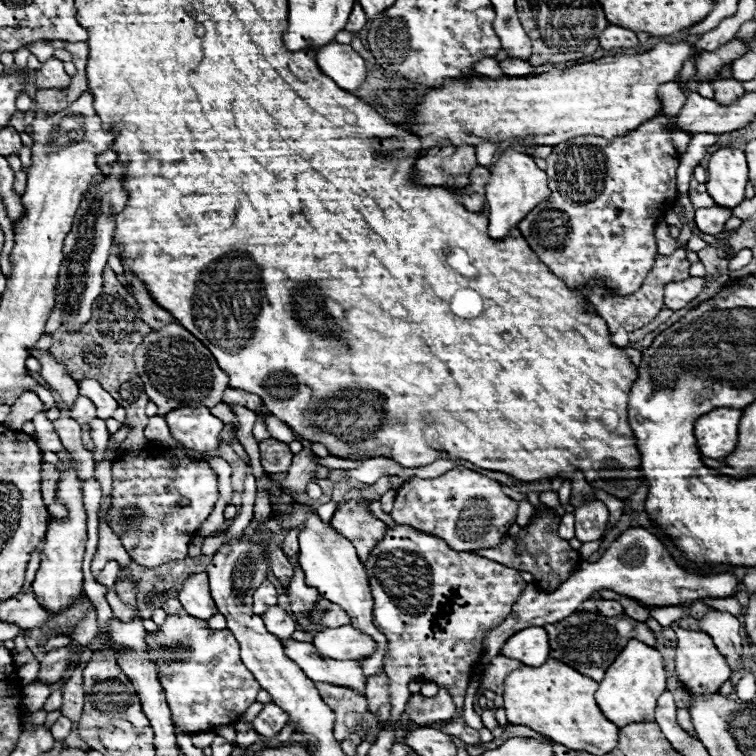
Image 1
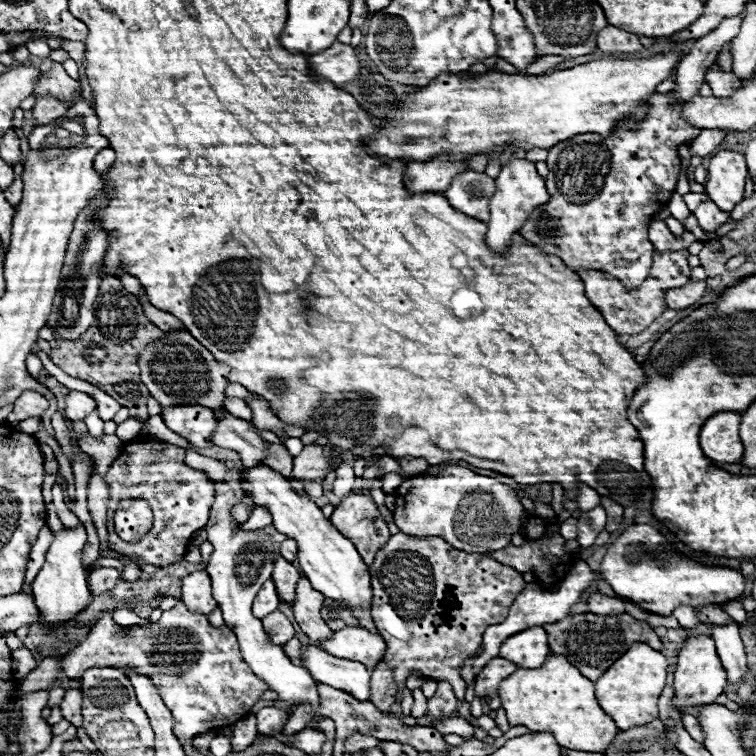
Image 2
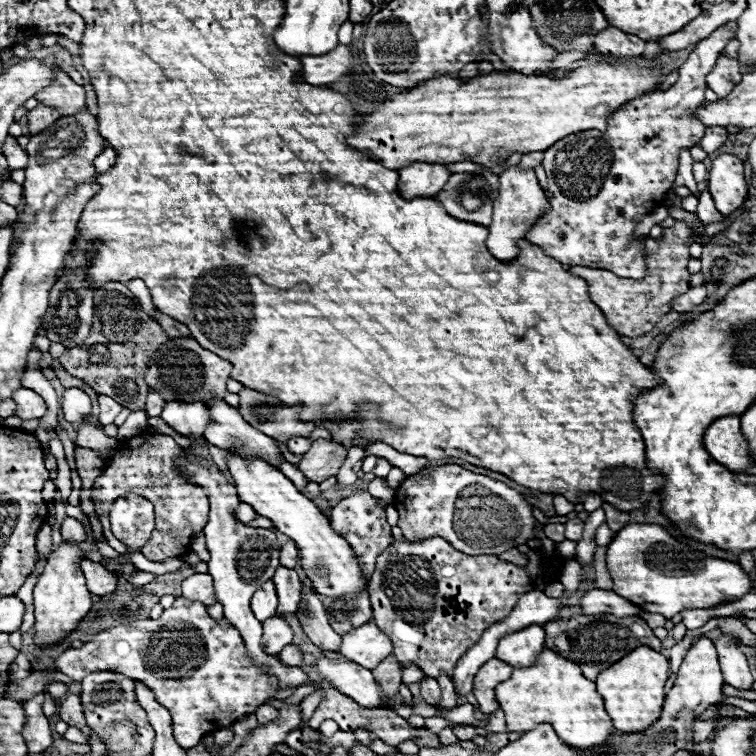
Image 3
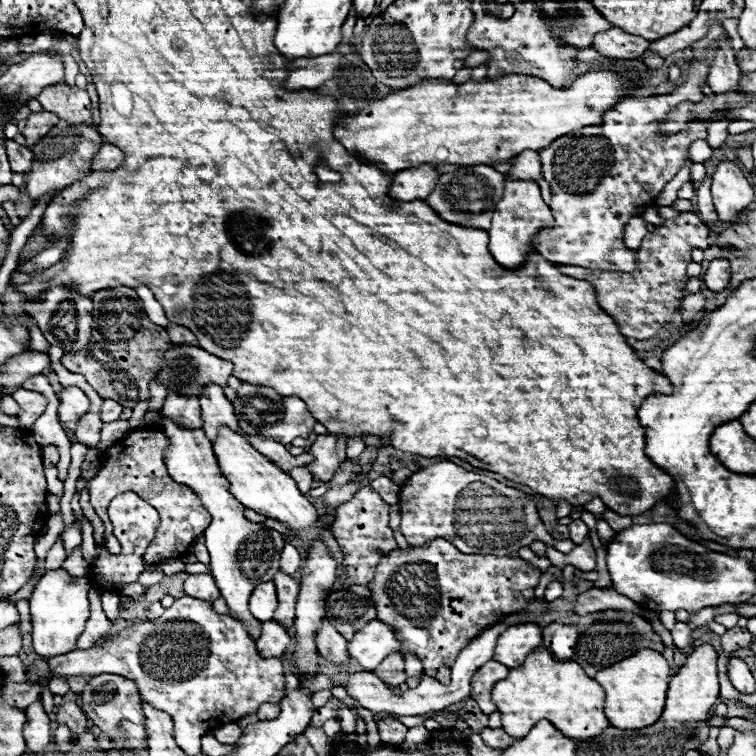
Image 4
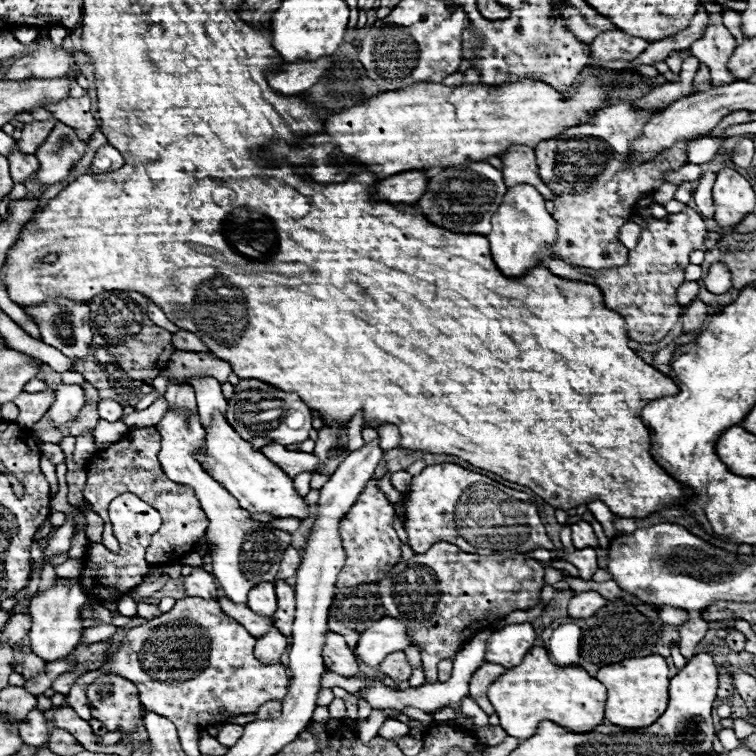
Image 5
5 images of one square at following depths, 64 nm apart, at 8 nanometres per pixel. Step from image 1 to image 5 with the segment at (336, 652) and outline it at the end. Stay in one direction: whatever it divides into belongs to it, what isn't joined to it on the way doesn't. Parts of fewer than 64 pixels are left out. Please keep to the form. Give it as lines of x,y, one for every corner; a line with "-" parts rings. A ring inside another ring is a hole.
382,618
372,622
372,626
360,634
356,656
368,666
378,666
388,654
404,650
412,644
408,628
398,618

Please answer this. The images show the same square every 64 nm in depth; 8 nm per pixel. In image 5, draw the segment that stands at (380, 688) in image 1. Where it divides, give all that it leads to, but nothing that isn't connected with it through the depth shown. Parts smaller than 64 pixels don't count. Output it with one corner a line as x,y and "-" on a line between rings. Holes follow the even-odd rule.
396,652
396,654
388,654
388,658
384,658
384,662
380,664
380,670
394,682
402,682
408,680
412,674
412,668
408,664
408,658
404,652

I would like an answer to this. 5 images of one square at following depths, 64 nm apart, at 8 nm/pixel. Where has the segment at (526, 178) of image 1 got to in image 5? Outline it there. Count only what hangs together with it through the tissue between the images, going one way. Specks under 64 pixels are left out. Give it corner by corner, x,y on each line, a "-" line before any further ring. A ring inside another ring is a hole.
518,184
508,188
498,212
492,216
492,232
486,238
490,242
492,258
500,272
504,272
508,278
520,278
552,256
548,244
556,240
556,234
556,220
552,218
552,214
546,212
542,194
530,184

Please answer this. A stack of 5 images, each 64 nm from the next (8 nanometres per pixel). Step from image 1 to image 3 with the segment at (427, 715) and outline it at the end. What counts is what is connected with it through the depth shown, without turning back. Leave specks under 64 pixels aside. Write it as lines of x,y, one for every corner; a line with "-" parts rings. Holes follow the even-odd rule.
440,672
440,676
438,676
436,680
438,680
440,688
442,688
442,698
444,698
444,700
450,700
450,698
456,696
456,694
454,694
454,684
452,684
452,680
450,680
448,674

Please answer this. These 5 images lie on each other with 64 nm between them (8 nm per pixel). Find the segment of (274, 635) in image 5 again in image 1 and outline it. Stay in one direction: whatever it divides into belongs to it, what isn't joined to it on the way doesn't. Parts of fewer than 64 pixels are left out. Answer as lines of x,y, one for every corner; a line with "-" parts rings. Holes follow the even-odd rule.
272,606
268,608
268,614
262,616
266,628
270,634
276,634
276,638
280,638
284,642
284,638
292,638
296,624
294,620
280,608
280,606

